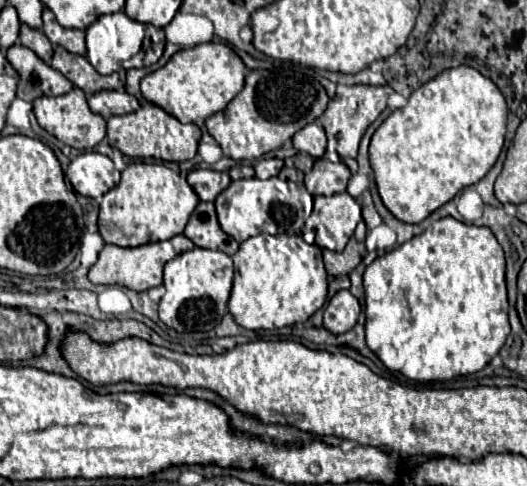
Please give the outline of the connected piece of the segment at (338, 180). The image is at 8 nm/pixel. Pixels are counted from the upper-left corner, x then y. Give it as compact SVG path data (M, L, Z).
M317 161L313 169L305 175L305 187L307 191L317 197L317 195L335 195L343 193L347 187L351 173L345 163L331 163L331 161Z

